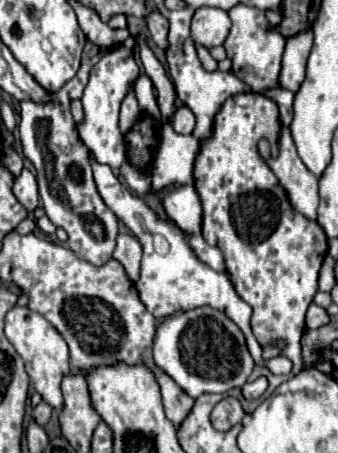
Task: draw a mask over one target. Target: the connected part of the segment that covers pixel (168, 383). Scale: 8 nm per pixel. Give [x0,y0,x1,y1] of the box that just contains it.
[157,372,193,426]

